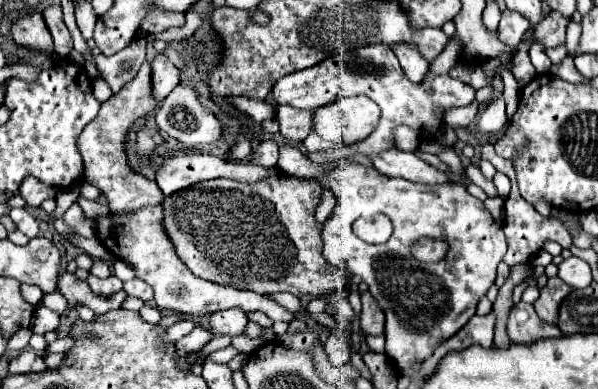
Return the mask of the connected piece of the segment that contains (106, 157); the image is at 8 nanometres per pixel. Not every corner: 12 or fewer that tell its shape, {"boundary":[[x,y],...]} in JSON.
{"boundary":[[151,70],[101,104],[77,150],[113,214],[157,206],[155,180],[131,170],[129,128],[157,108]]}

